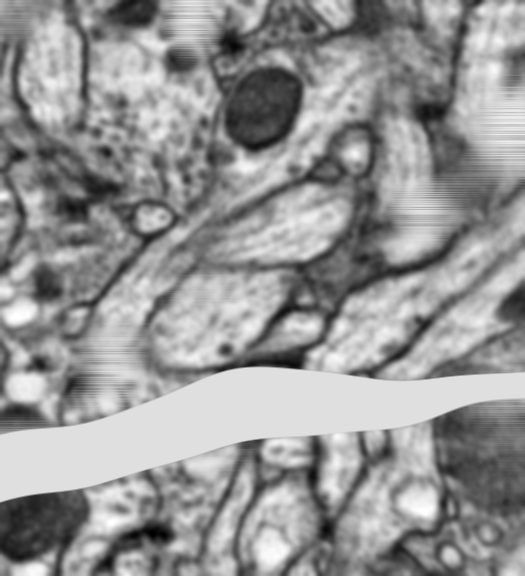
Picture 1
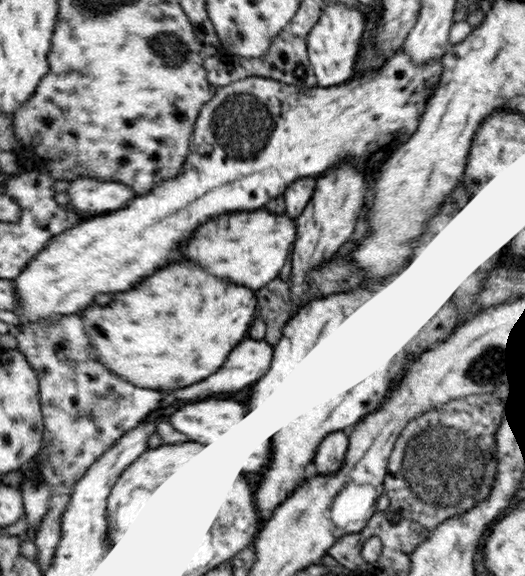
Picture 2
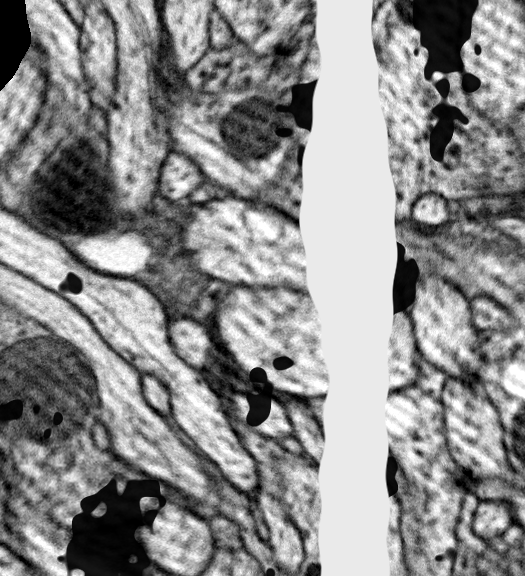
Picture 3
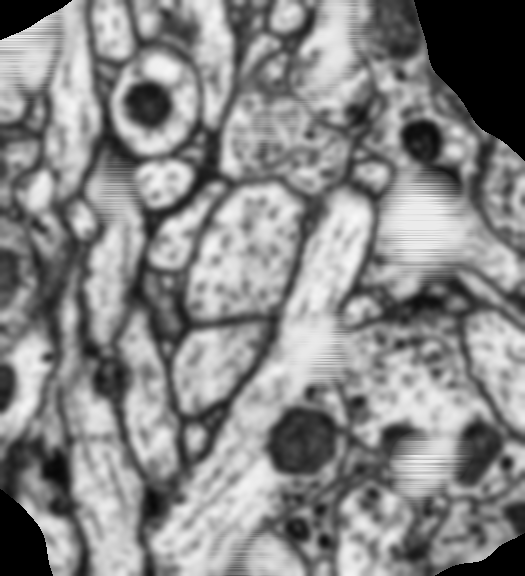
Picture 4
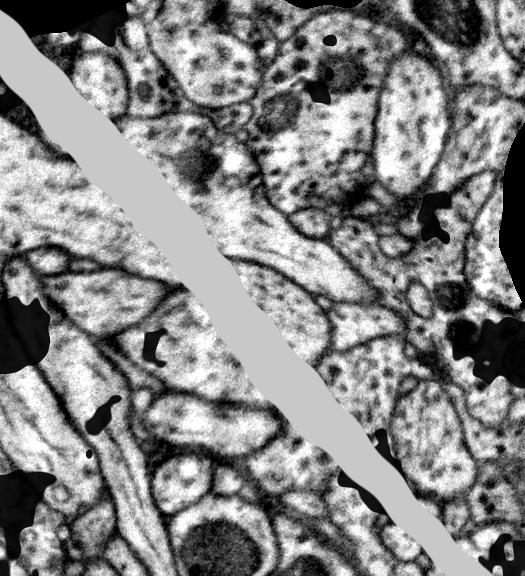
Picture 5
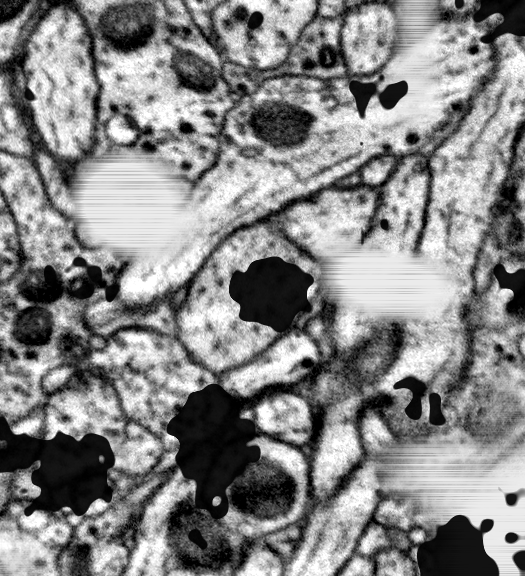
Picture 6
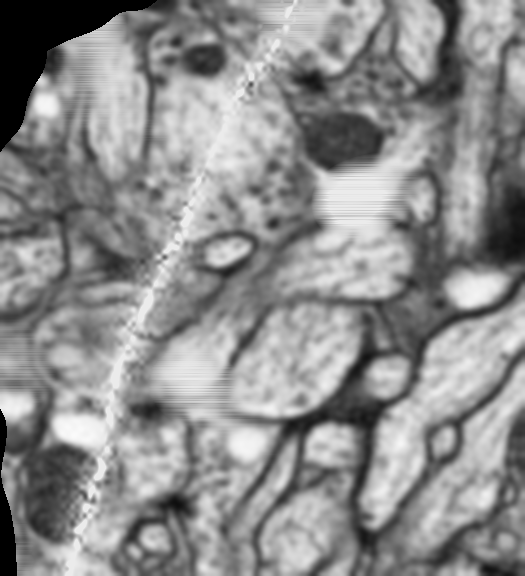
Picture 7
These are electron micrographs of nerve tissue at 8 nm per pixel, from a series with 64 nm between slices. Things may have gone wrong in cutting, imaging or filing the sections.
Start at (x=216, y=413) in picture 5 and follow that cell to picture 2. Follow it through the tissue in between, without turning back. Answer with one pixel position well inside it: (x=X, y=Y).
(x=249, y=361)

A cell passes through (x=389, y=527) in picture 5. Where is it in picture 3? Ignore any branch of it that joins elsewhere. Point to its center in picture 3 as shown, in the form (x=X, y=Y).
(x=491, y=519)

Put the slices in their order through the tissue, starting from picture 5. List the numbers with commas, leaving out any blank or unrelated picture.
5, 6, 4, 2, 1, 7, 3

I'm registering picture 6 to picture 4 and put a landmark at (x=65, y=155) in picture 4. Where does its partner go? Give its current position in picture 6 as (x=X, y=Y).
(x=361, y=490)

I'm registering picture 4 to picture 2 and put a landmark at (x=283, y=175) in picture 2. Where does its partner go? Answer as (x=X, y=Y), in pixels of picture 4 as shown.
(x=230, y=442)

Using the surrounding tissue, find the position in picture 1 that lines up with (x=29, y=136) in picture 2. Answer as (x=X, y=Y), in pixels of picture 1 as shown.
(x=95, y=166)

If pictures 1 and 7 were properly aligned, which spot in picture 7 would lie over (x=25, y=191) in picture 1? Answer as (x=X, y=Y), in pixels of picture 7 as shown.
(x=75, y=242)

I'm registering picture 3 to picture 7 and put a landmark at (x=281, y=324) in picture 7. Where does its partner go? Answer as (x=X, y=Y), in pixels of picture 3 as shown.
(x=303, y=307)

